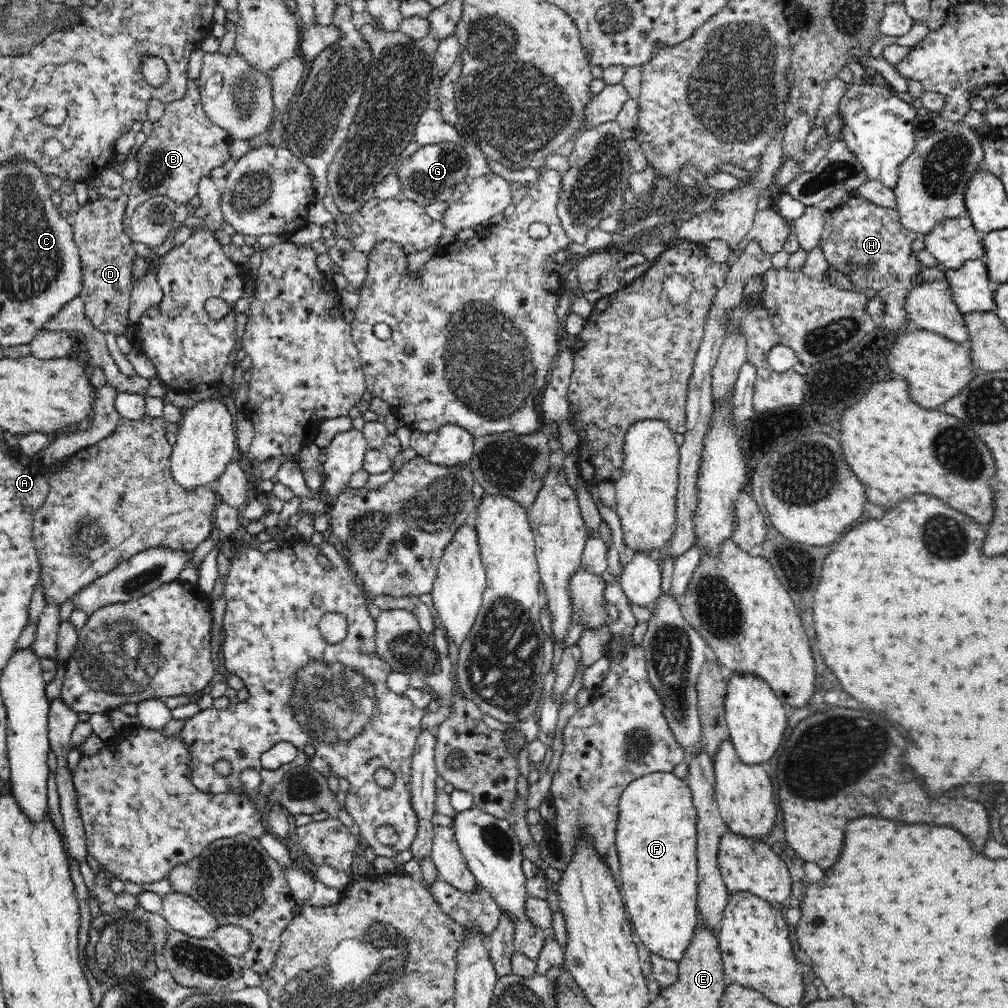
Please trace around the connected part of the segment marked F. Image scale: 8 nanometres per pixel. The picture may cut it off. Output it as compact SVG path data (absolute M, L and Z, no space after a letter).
M656 772L646 774L637 778L635 782L630 783L624 792L622 792L618 808L615 846L620 863L621 894L626 899L625 908L628 909L631 921L636 929L635 937L639 941L642 941L643 946L648 947L651 953L678 962L684 956L684 950L688 950L688 944L692 942L692 934L694 934L697 919L700 917L697 907L698 876L696 876L698 868L696 858L697 814L696 807L693 805L691 789L686 780L681 780L681 778L676 777L673 773Z

